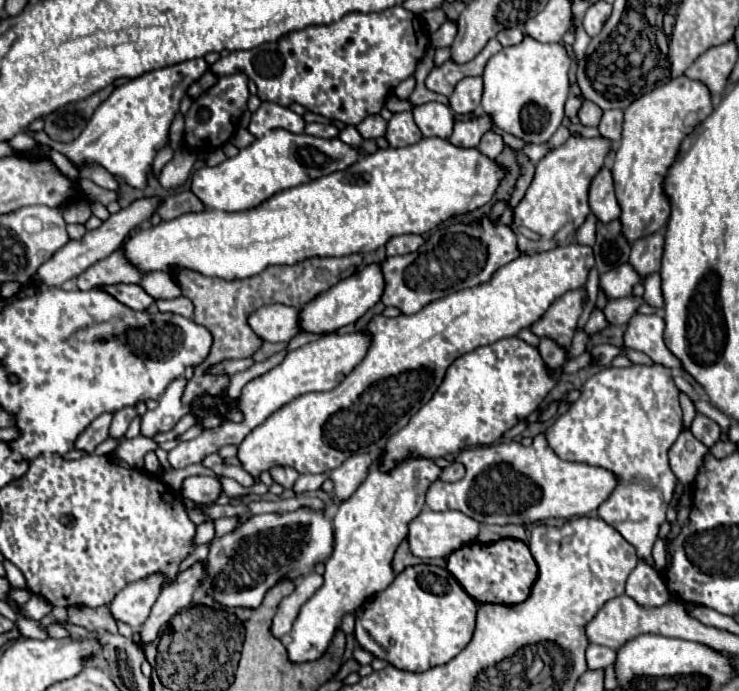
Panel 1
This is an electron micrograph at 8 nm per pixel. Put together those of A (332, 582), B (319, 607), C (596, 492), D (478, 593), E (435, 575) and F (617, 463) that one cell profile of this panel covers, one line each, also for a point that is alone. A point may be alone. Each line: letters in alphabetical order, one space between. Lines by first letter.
A B
C
D
E
F

